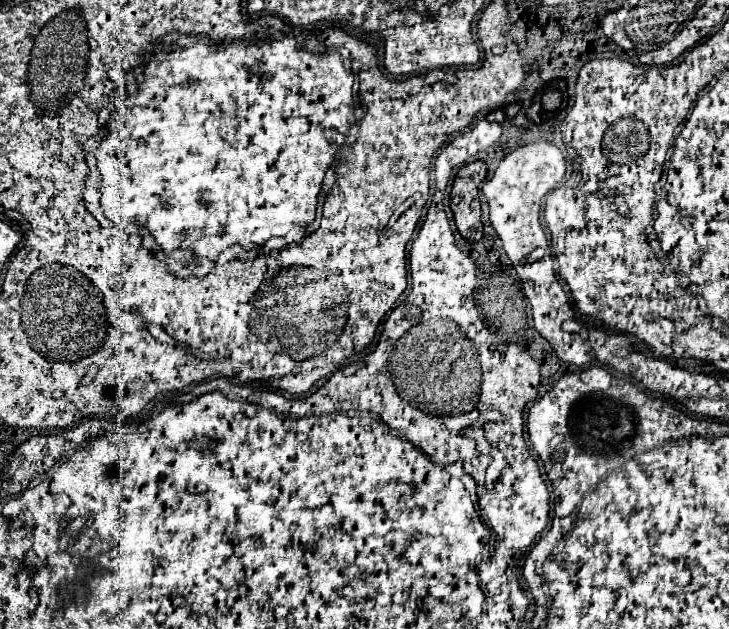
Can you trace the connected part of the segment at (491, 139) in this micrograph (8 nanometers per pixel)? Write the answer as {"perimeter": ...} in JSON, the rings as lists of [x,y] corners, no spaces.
{"perimeter":[[[479,120],[475,126],[475,144],[477,144],[477,152],[489,148],[491,144],[495,144],[501,136],[501,126],[497,122],[487,122],[487,120]]]}

